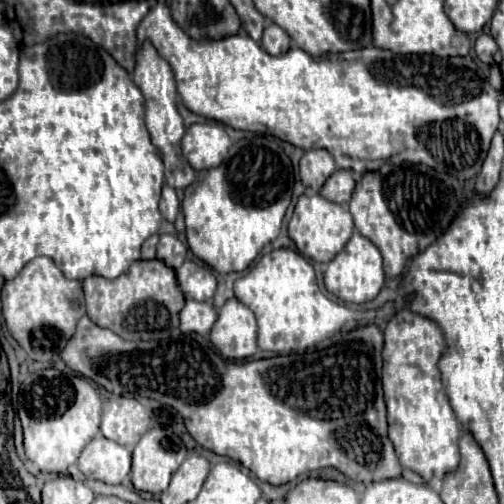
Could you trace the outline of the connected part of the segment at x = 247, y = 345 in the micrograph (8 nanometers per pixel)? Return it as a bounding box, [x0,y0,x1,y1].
[209,297,257,359]

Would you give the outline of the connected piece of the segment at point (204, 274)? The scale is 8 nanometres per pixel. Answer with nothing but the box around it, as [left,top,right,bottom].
[175,261,217,301]

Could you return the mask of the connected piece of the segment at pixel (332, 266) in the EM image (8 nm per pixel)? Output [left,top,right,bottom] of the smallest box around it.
[315,231,385,305]

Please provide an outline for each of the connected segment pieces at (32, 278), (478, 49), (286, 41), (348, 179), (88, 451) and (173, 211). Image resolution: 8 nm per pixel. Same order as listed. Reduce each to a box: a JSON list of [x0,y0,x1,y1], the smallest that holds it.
[[1,257,85,361],[475,35,497,63],[261,23,291,55],[321,169,355,203],[79,435,131,485],[159,185,179,223]]

